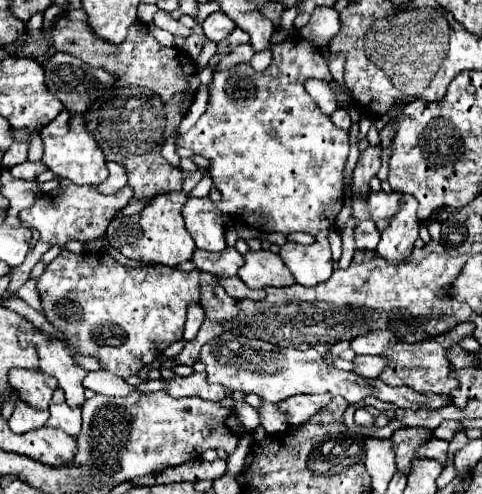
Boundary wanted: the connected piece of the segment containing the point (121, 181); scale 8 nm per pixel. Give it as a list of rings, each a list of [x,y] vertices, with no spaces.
[[[108,162],[108,170],[110,170],[110,176],[106,178],[106,182],[96,186],[96,190],[100,194],[112,194],[112,192],[116,192],[128,184],[128,174],[126,174],[124,166],[120,166],[116,162]]]

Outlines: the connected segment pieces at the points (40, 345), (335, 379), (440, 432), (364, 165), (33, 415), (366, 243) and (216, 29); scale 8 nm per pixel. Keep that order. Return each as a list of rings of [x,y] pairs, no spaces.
[[[34,330],[34,332],[20,332],[18,342],[24,348],[28,346],[36,348],[40,358],[40,364],[38,364],[40,370],[58,380],[58,386],[64,390],[66,402],[70,406],[84,404],[82,380],[86,370],[78,366],[78,362],[72,358],[72,352],[68,350],[62,338],[56,338],[44,330]]]
[[[228,332],[216,336],[206,346],[202,346],[200,360],[206,364],[210,384],[222,384],[226,388],[240,392],[254,392],[262,400],[274,404],[296,394],[326,394],[326,392],[332,396],[344,396],[348,404],[358,404],[374,390],[374,386],[368,380],[352,372],[328,366],[324,358],[312,348],[308,348],[306,352],[292,348],[278,348],[272,346],[270,342],[238,338],[236,334]]]
[[[444,420],[436,430],[434,430],[434,436],[440,438],[440,440],[452,440],[452,436],[462,430],[462,422],[454,422],[454,420]]]
[[[368,146],[364,152],[360,152],[360,160],[354,168],[354,196],[364,196],[370,192],[370,178],[374,174],[378,174],[380,170],[380,154],[382,154],[382,146]]]
[[[18,400],[8,424],[14,434],[24,434],[28,430],[36,430],[36,428],[44,426],[46,420],[48,420],[48,410],[36,410],[34,406]]]
[[[372,220],[358,222],[354,236],[356,236],[356,248],[360,250],[376,250],[380,242],[380,232]]]
[[[214,12],[202,22],[202,28],[204,28],[204,34],[208,36],[208,40],[220,42],[236,28],[236,24],[224,12]]]

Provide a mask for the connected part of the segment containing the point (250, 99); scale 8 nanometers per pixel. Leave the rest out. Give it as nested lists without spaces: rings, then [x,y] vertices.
[[[290,36],[280,44],[272,44],[272,64],[264,72],[254,72],[248,62],[232,66],[230,70],[214,70],[208,86],[208,108],[186,134],[176,136],[176,146],[192,148],[194,154],[200,154],[210,162],[208,174],[220,192],[218,202],[212,202],[208,196],[188,198],[182,208],[186,230],[194,238],[196,246],[208,252],[220,252],[226,248],[226,230],[222,222],[222,216],[226,214],[244,220],[250,228],[260,232],[308,232],[316,238],[316,242],[302,245],[287,241],[280,247],[279,254],[296,282],[314,286],[320,280],[326,280],[334,270],[328,232],[334,228],[334,220],[342,208],[344,168],[350,146],[348,132],[334,126],[326,114],[320,114],[320,108],[316,108],[316,102],[304,90],[304,82],[308,78],[329,81],[333,76],[326,66],[322,50],[302,36]]]

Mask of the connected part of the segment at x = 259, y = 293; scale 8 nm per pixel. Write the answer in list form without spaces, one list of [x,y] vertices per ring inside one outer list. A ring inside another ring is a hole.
[[[232,276],[232,278],[218,278],[218,282],[224,286],[226,294],[230,294],[234,300],[242,300],[242,298],[264,300],[264,296],[266,296],[264,290],[252,290],[252,288],[248,288],[238,276]]]

